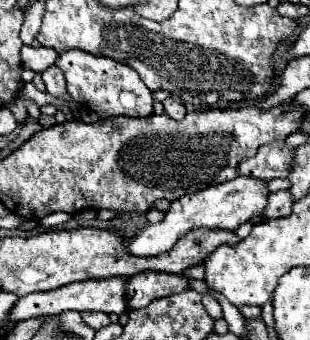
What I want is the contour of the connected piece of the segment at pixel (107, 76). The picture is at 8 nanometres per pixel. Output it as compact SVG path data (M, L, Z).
M78 49L62 53L56 65L66 75L68 95L82 107L96 111L102 119L118 115L146 117L152 113L152 91L146 89L144 81L128 65L122 65L110 57L96 57Z

